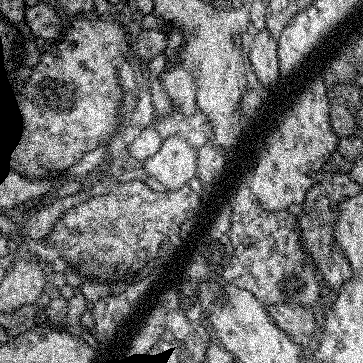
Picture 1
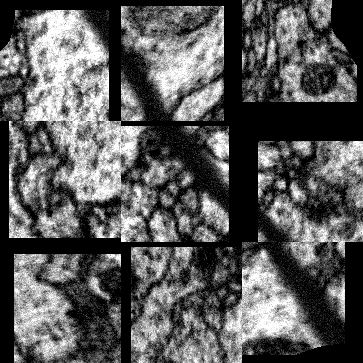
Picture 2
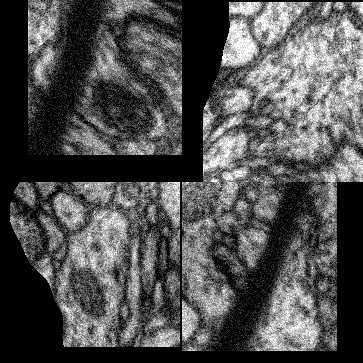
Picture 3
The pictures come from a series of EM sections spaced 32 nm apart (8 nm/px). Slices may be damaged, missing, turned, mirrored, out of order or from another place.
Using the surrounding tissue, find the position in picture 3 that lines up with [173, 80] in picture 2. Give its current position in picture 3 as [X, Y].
[190, 268]

